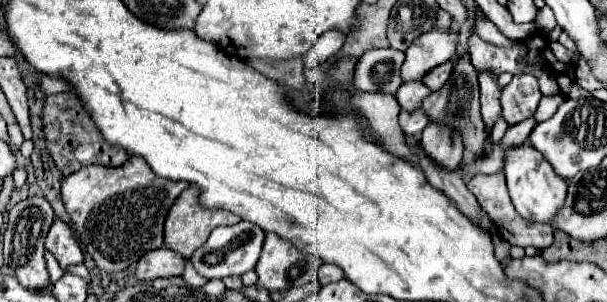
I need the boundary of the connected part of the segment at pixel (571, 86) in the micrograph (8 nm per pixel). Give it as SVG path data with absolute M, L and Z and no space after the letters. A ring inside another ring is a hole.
M476 23L470 27L468 45L470 45L472 65L478 71L492 71L492 75L500 75L504 71L508 71L512 75L530 73L530 75L534 75L538 79L542 95L556 95L558 93L558 95L564 95L564 97L572 97L572 95L574 97L590 97L590 93L586 89L578 89L576 77L574 77L574 65L558 63L558 59L552 55L552 49L548 47L548 41L544 41L544 37L540 37L540 35L528 35L528 39L520 39L520 43L514 41L512 47L502 49L502 47L496 47L492 43L486 43L474 31L476 31ZM534 37L538 37L538 41Z

